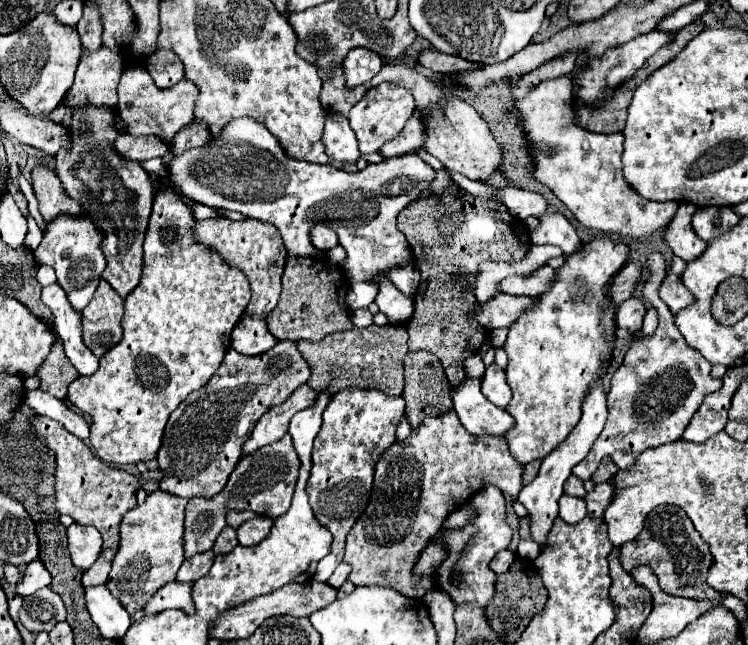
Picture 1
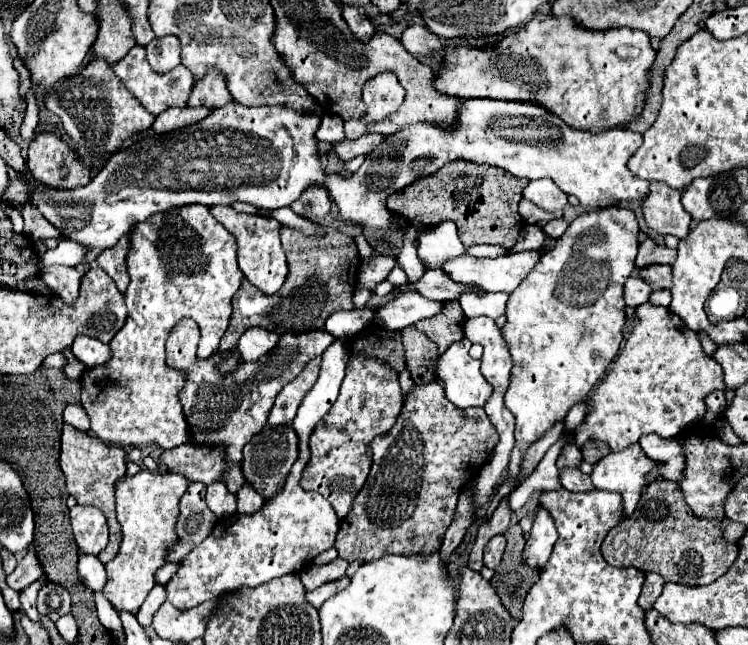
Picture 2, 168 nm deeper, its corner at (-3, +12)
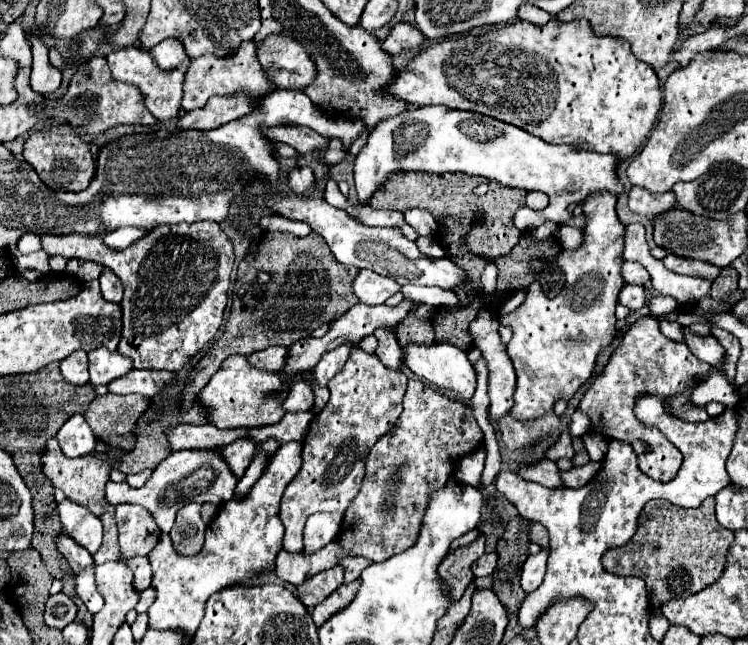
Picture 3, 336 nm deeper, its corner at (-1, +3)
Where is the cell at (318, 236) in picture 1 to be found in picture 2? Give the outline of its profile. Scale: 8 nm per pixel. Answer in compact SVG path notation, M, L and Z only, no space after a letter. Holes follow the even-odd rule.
M313 186L313 188L307 188L297 202L291 204L291 210L307 220L321 222L331 212L331 200L325 188Z

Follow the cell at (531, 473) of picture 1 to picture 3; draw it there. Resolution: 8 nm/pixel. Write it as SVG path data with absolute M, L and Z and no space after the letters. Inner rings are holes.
M485 535L477 537L471 545L459 547L455 553L447 555L441 565L437 567L439 577L449 585L449 593L453 601L459 601L467 589L467 585L473 581L471 565L475 559L483 555L485 549Z

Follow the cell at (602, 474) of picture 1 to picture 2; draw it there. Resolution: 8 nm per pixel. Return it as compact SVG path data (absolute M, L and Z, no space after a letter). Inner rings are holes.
M587 442L583 448L583 460L589 464L597 464L599 460L603 460L603 456L607 456L611 452L611 448L607 444L599 444L599 442Z

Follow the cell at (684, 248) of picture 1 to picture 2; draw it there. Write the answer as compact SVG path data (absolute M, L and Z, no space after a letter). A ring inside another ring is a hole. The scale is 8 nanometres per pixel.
M651 182L651 192L643 200L643 214L647 226L657 234L673 234L683 240L691 232L691 216L681 204L681 190L663 182Z

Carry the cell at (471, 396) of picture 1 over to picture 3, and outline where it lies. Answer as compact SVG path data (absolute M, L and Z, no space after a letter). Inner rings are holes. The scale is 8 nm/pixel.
M409 343L403 349L403 357L401 359L403 359L403 365L411 373L415 373L417 377L429 381L439 391L451 393L459 401L469 401L473 397L473 393L475 393L475 369L473 369L467 353L457 349L455 345L449 345L449 343L433 343L433 345Z

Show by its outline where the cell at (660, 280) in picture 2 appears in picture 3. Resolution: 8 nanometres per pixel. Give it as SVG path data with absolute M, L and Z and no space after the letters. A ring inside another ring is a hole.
M629 261L623 263L621 277L623 277L625 283L631 283L631 285L647 285L651 281L651 277L649 277L645 267L641 267L637 263L629 263Z

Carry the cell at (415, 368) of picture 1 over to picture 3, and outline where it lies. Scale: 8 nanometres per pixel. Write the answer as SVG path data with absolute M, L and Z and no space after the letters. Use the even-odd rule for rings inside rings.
M413 309L413 313L409 317L405 317L405 321L401 321L397 325L397 339L401 343L401 347L405 347L409 341L415 341L415 343L423 343L423 345L431 345L435 341L435 335L433 335L433 325L431 321L421 321L417 317L417 309Z

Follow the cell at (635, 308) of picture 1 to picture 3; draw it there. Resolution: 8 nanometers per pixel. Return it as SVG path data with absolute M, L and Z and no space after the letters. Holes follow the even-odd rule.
M623 285L619 293L619 303L629 311L637 311L645 305L645 289L641 285Z

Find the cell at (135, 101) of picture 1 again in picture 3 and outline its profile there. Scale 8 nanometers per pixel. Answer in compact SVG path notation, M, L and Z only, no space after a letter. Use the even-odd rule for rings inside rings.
M125 47L125 49L111 51L107 55L107 61L109 61L111 73L115 79L133 83L135 87L141 89L141 93L145 95L147 109L159 121L169 121L169 119L177 117L177 113L181 109L181 95L183 95L183 71L179 71L179 69L171 69L171 71L157 69L157 63L153 61L151 51L139 49L139 47Z

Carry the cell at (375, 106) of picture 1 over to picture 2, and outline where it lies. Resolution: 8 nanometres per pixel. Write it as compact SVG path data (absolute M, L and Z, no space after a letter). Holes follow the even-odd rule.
M381 72L379 76L367 80L363 86L365 114L359 120L345 122L345 134L349 140L357 140L367 132L367 124L385 120L389 114L397 112L405 100L403 86L393 72Z

